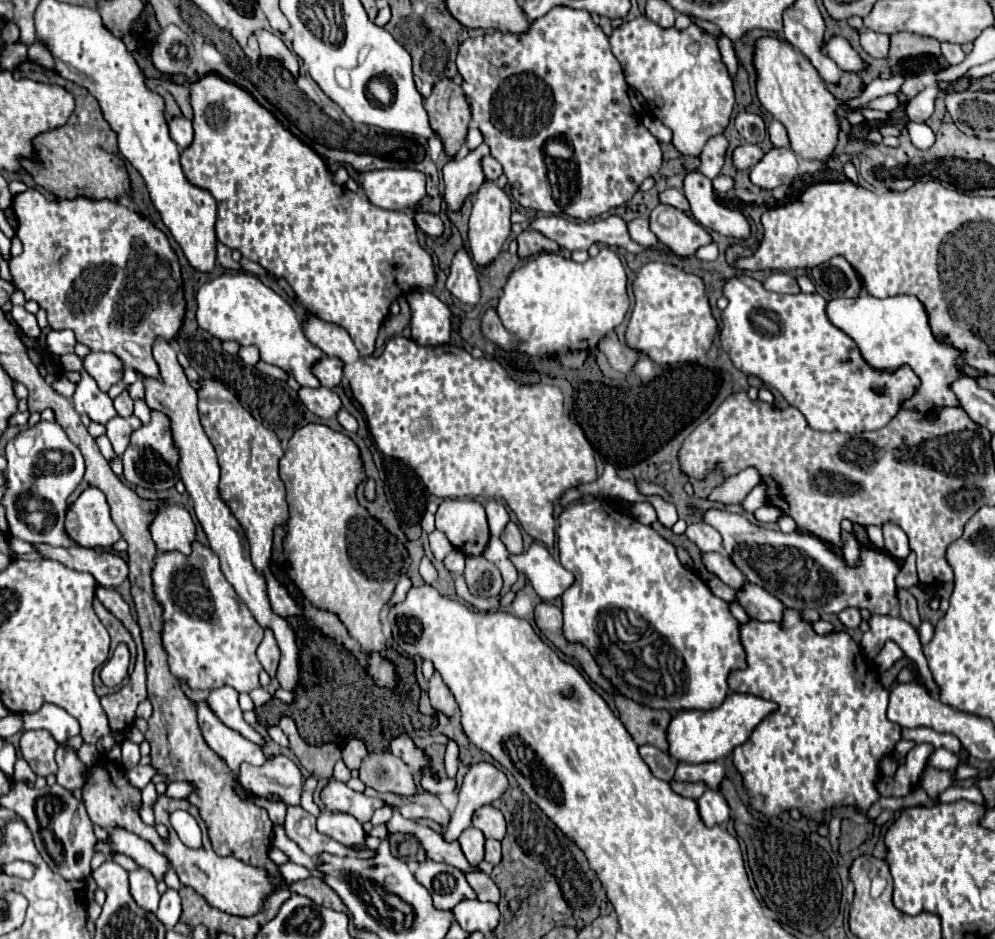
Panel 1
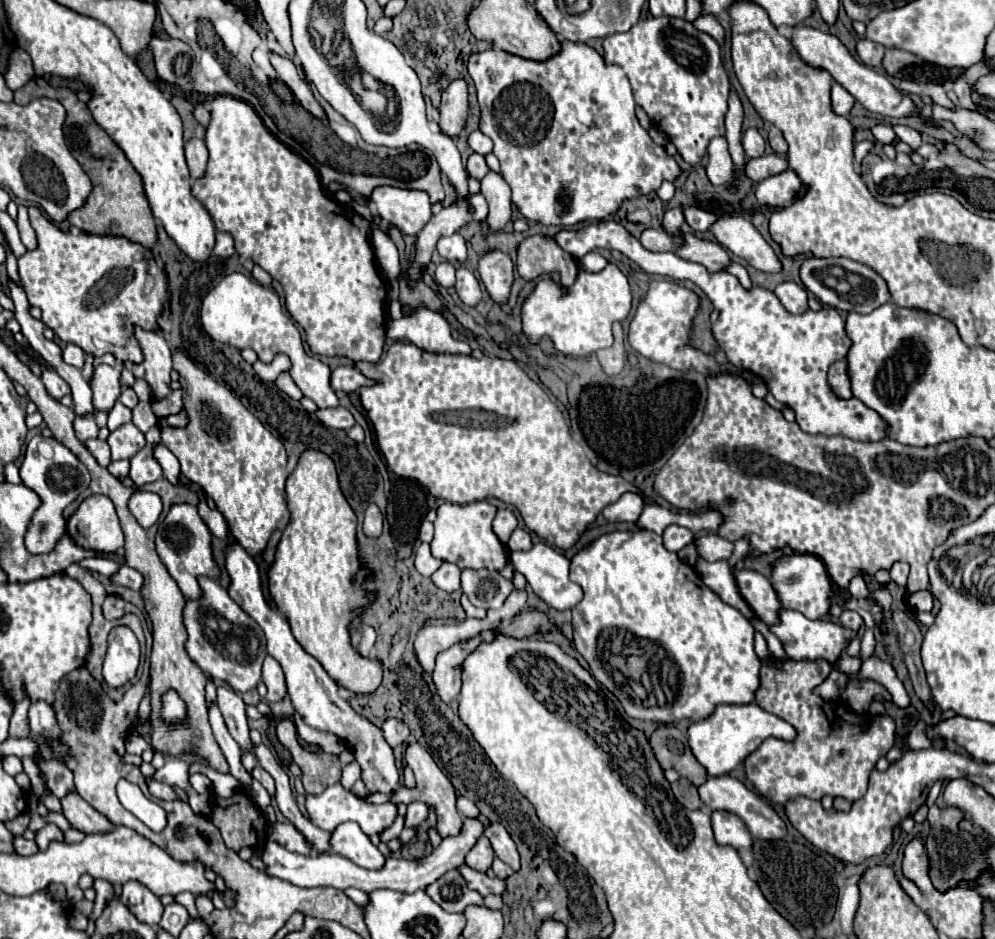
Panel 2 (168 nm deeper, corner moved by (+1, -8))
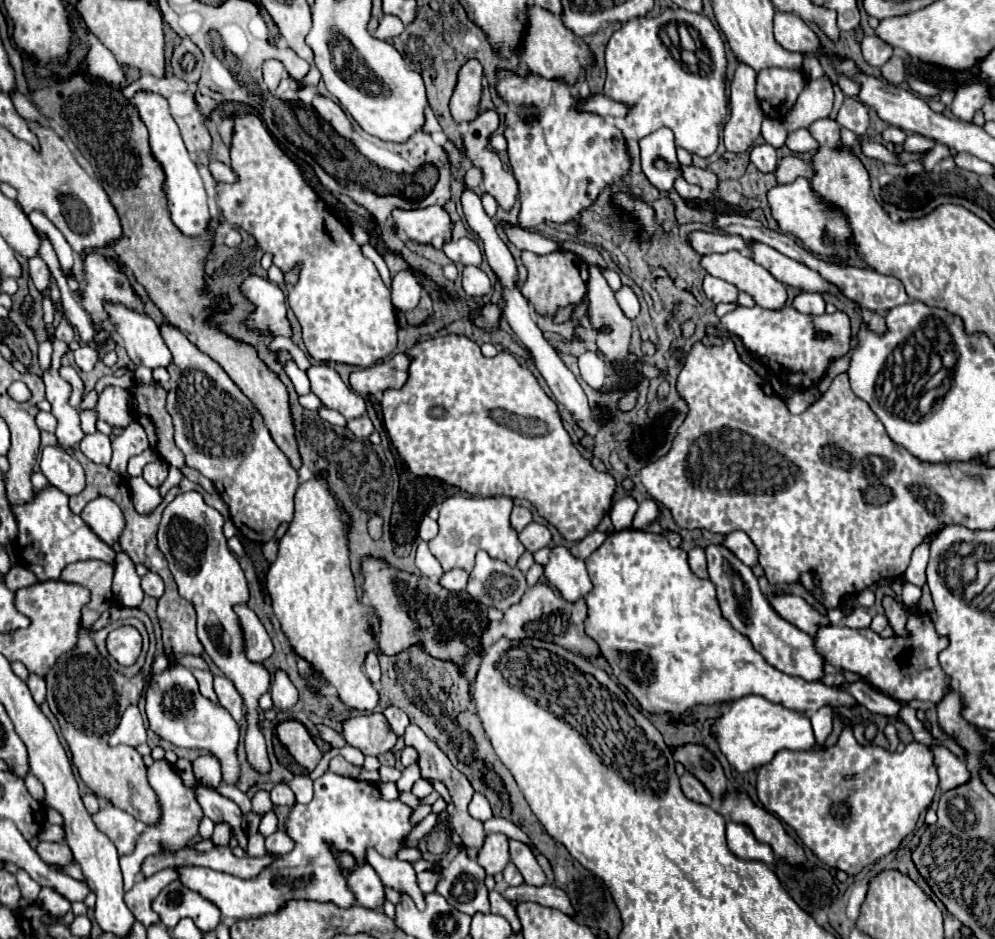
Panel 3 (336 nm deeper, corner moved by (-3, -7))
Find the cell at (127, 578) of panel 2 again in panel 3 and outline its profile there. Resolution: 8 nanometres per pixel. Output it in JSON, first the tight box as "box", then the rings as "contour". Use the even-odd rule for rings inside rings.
{"box":[142,571,164,599],"contour":[[[148,571],[148,573],[142,577],[142,591],[144,591],[146,595],[158,599],[158,597],[162,597],[162,593],[164,593],[164,583],[162,583],[162,579],[160,579],[156,573]]]}

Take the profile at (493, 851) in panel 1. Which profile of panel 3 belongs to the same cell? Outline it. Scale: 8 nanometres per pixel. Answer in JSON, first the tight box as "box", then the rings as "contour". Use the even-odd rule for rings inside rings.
{"box":[502,863,524,885],"contour":[[[508,863],[506,869],[502,871],[502,875],[504,875],[504,881],[506,881],[508,885],[522,885],[522,883],[524,883],[524,879],[522,879],[520,871],[514,867],[514,863]]]}

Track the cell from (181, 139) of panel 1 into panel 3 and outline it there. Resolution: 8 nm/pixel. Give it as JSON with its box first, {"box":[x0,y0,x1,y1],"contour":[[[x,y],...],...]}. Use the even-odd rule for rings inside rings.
{"box":[208,159,236,183],"contour":[[[212,159],[212,161],[208,163],[208,171],[210,171],[210,175],[214,177],[214,181],[224,181],[224,183],[232,183],[232,181],[236,181],[232,169],[230,169],[228,165],[216,161],[216,159]]]}

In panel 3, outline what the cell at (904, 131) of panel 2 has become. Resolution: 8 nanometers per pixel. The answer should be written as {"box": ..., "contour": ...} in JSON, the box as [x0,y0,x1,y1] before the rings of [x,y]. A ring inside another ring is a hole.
{"box":[904,133,934,151],"contour":[[[910,133],[904,141],[904,149],[906,151],[930,151],[934,147],[934,141],[924,137],[924,135],[916,135],[916,133]]]}

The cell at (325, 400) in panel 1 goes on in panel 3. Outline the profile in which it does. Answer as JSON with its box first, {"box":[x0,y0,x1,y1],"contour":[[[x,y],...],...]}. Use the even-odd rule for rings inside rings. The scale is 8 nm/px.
{"box":[346,415,374,439],"contour":[[[362,415],[360,419],[348,419],[346,427],[348,427],[348,429],[350,429],[358,439],[366,439],[366,437],[374,431],[372,421],[370,421],[366,415]]]}

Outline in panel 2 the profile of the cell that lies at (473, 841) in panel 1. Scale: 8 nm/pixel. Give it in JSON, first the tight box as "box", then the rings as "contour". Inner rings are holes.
{"box":[466,836,494,872],"contour":[[[482,836],[476,846],[468,852],[466,856],[466,864],[472,868],[472,870],[478,870],[478,872],[486,872],[490,866],[492,866],[492,860],[494,860],[494,848],[490,844],[490,840],[486,836]]]}

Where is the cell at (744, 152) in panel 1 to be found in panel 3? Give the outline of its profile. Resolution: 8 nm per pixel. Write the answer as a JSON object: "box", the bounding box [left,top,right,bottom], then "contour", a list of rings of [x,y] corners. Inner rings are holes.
{"box":[774,157,814,183],"contour":[[[798,157],[780,159],[778,167],[774,171],[774,177],[776,177],[778,183],[792,183],[798,177],[808,177],[810,179],[812,175],[814,175],[814,169],[806,161],[798,159]]]}

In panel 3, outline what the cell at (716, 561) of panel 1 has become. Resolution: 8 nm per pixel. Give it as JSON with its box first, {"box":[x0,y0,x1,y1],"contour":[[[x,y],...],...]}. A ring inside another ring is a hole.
{"box":[766,593,828,635],"contour":[[[770,593],[766,595],[772,609],[784,617],[788,623],[792,623],[794,627],[798,627],[800,631],[814,635],[816,627],[820,623],[828,623],[826,615],[820,615],[816,609],[812,609],[802,597],[798,595],[778,595],[778,593]]]}

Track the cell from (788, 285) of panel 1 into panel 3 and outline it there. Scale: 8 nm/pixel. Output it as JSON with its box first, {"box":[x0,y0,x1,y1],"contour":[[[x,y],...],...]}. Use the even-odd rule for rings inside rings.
{"box":[792,291,824,315],"contour":[[[802,291],[792,299],[792,307],[800,313],[806,313],[806,315],[822,315],[824,313],[824,299],[820,293]]]}

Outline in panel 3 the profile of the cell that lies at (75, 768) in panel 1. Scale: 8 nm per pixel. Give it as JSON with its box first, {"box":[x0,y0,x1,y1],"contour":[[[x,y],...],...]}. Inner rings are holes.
{"box":[92,805,138,855],"contour":[[[102,805],[98,813],[92,815],[92,821],[116,845],[120,855],[134,851],[138,831],[136,831],[136,819],[132,815],[114,805]]]}

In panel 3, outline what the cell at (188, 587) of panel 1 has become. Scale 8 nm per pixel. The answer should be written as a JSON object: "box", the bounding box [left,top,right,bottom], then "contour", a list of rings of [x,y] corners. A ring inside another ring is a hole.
{"box":[236,605,274,663],"contour":[[[236,605],[236,615],[240,619],[248,659],[252,659],[252,663],[264,663],[274,651],[264,625],[256,617],[256,613],[250,611],[246,605]]]}

